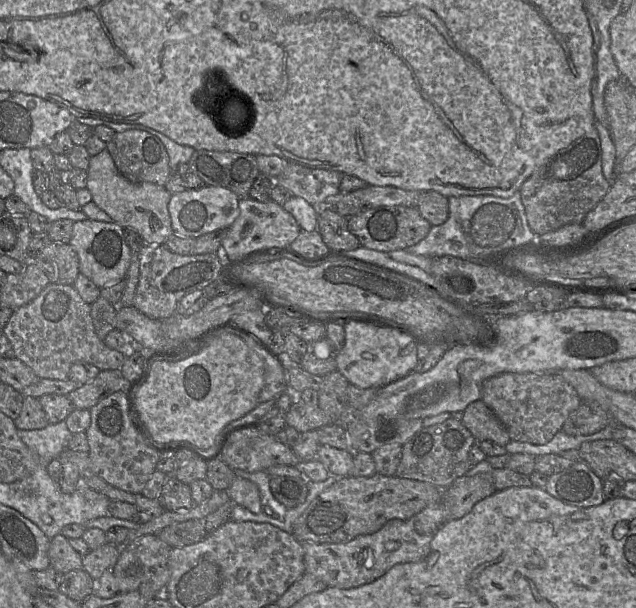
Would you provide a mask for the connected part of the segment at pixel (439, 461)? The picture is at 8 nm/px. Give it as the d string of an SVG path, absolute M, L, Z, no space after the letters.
M449 418L441 424L422 428L402 445L395 477L428 483L442 490L464 476L473 466L468 459L476 439L462 425L461 420Z

